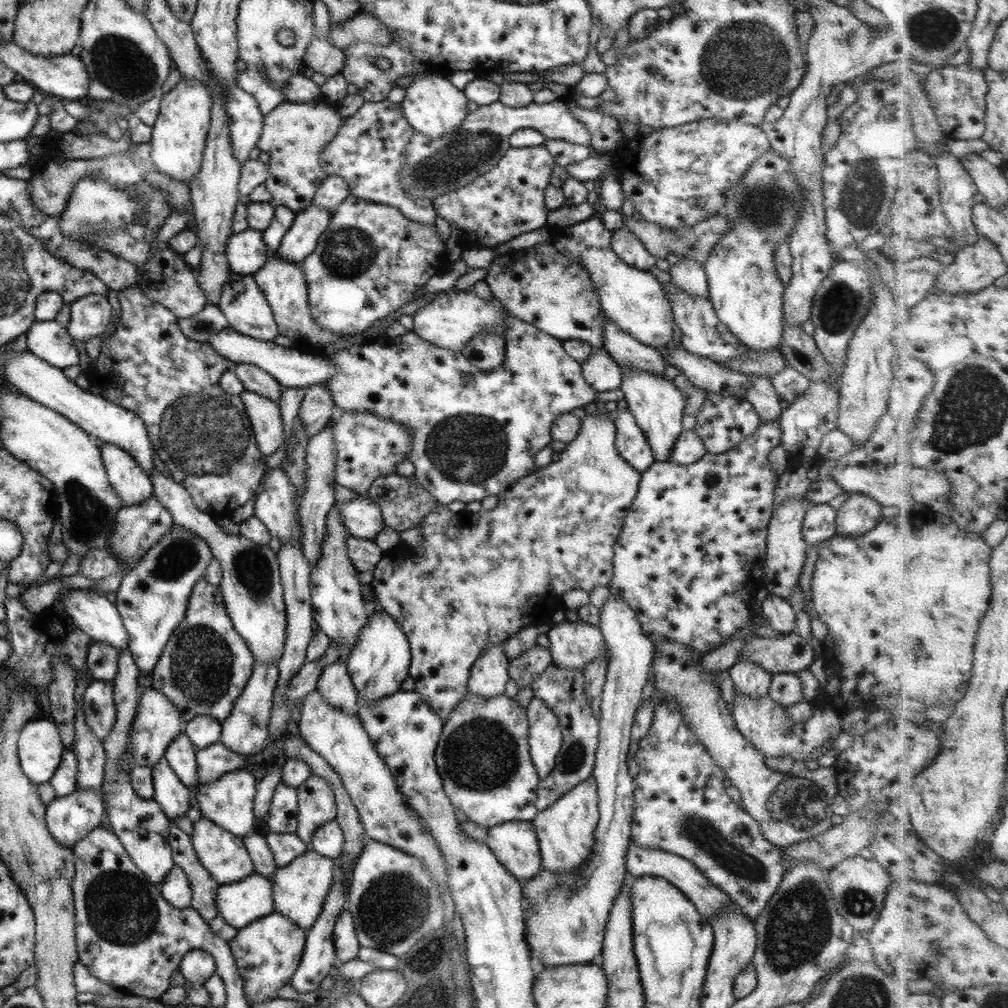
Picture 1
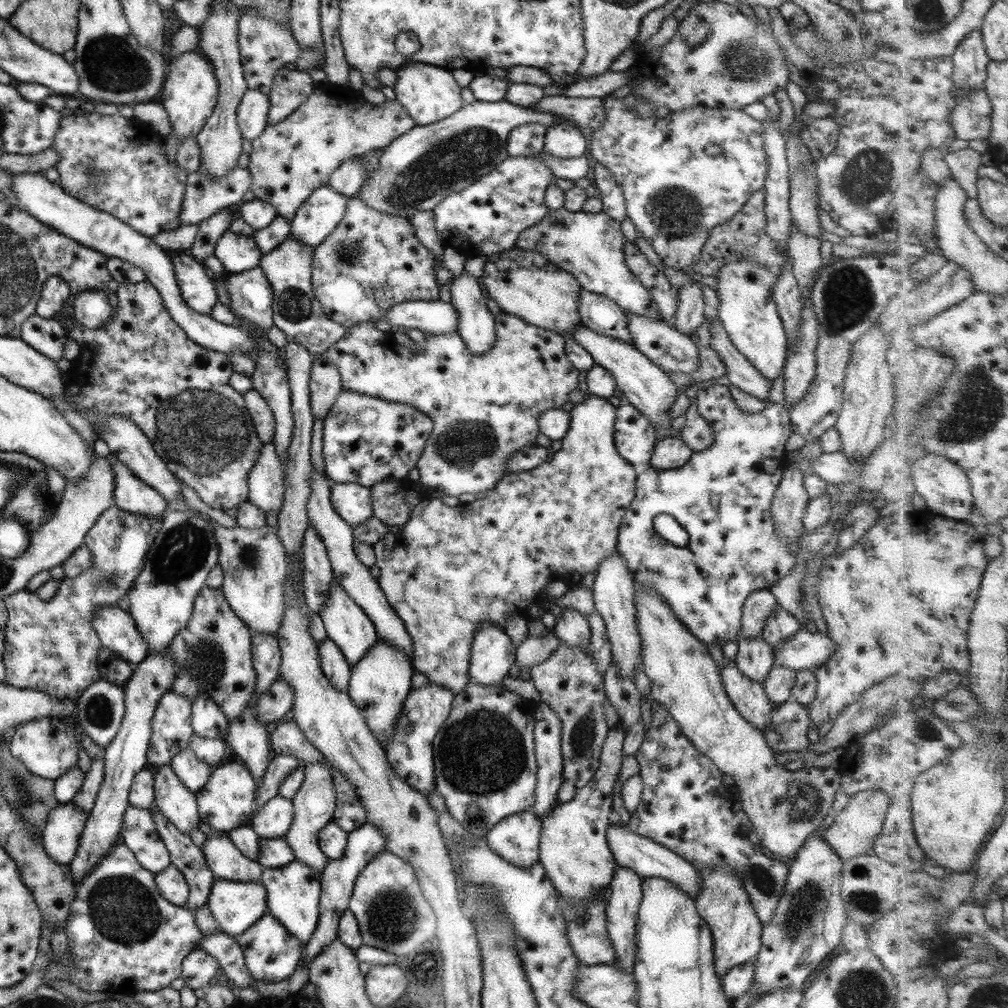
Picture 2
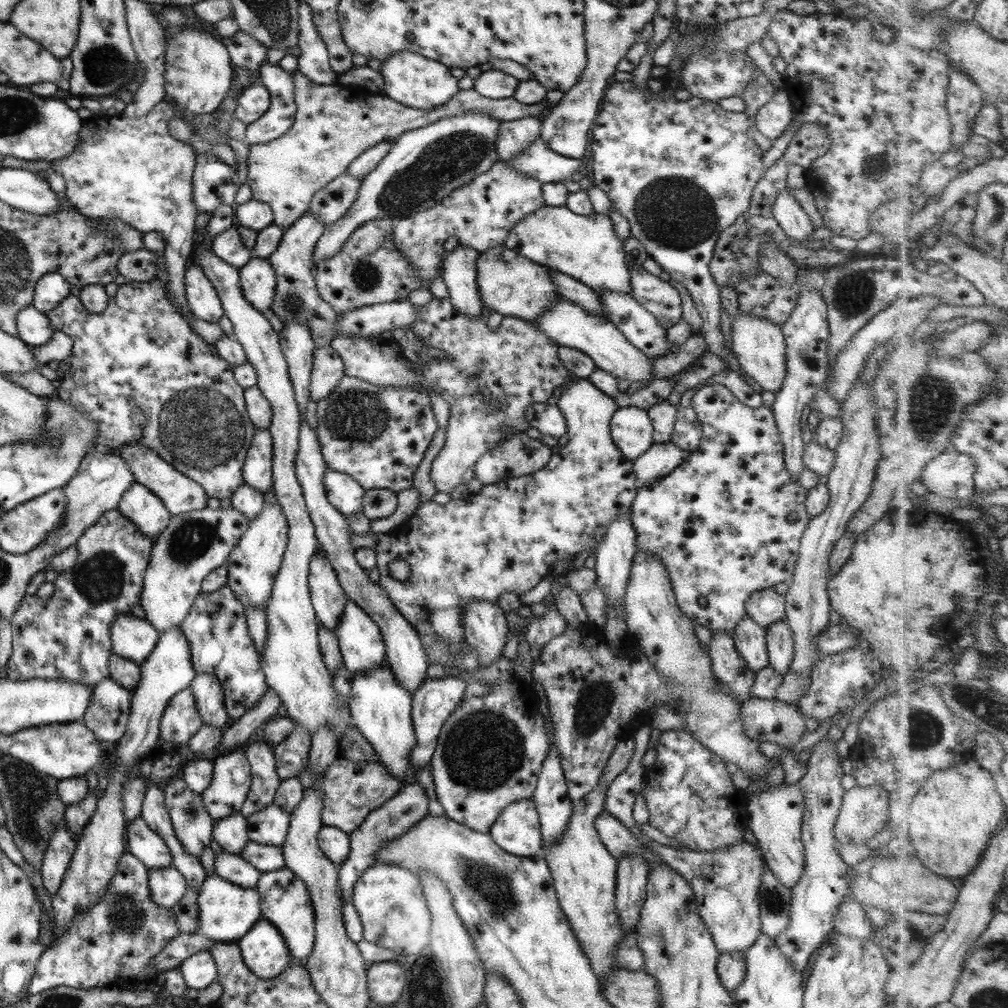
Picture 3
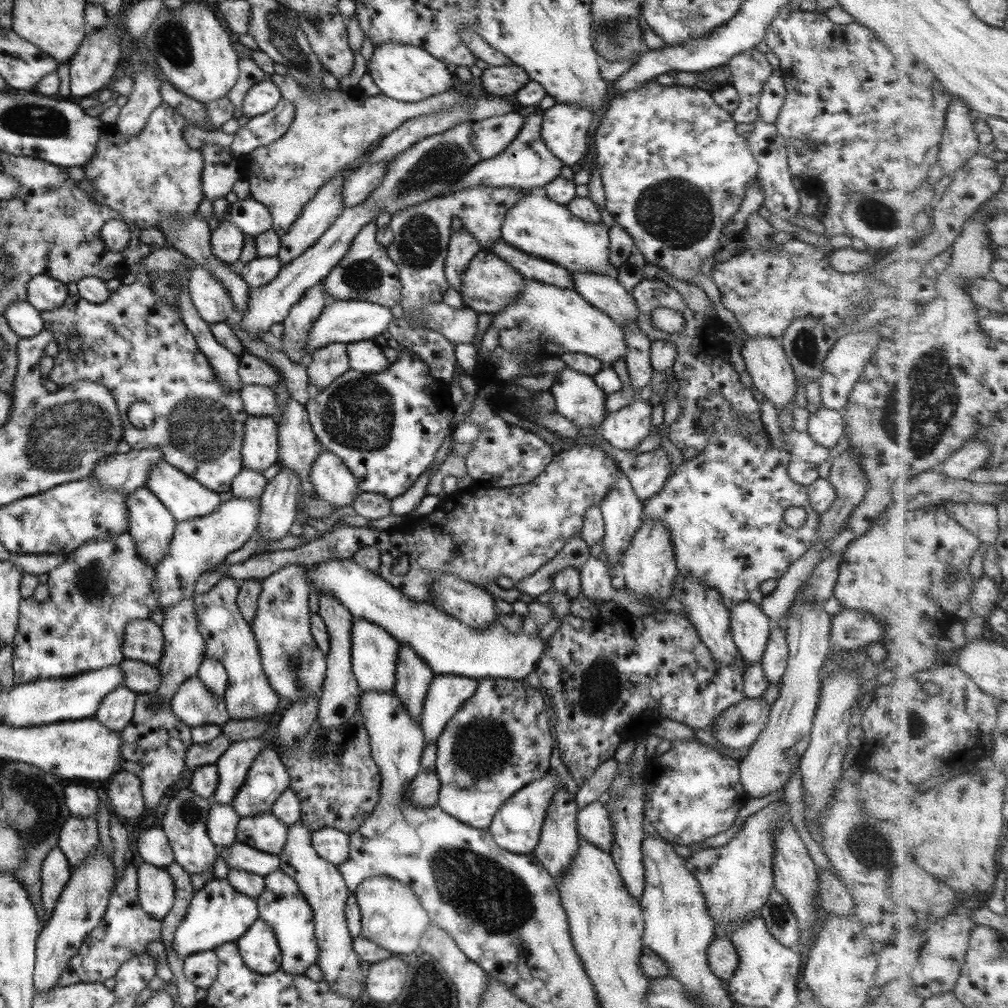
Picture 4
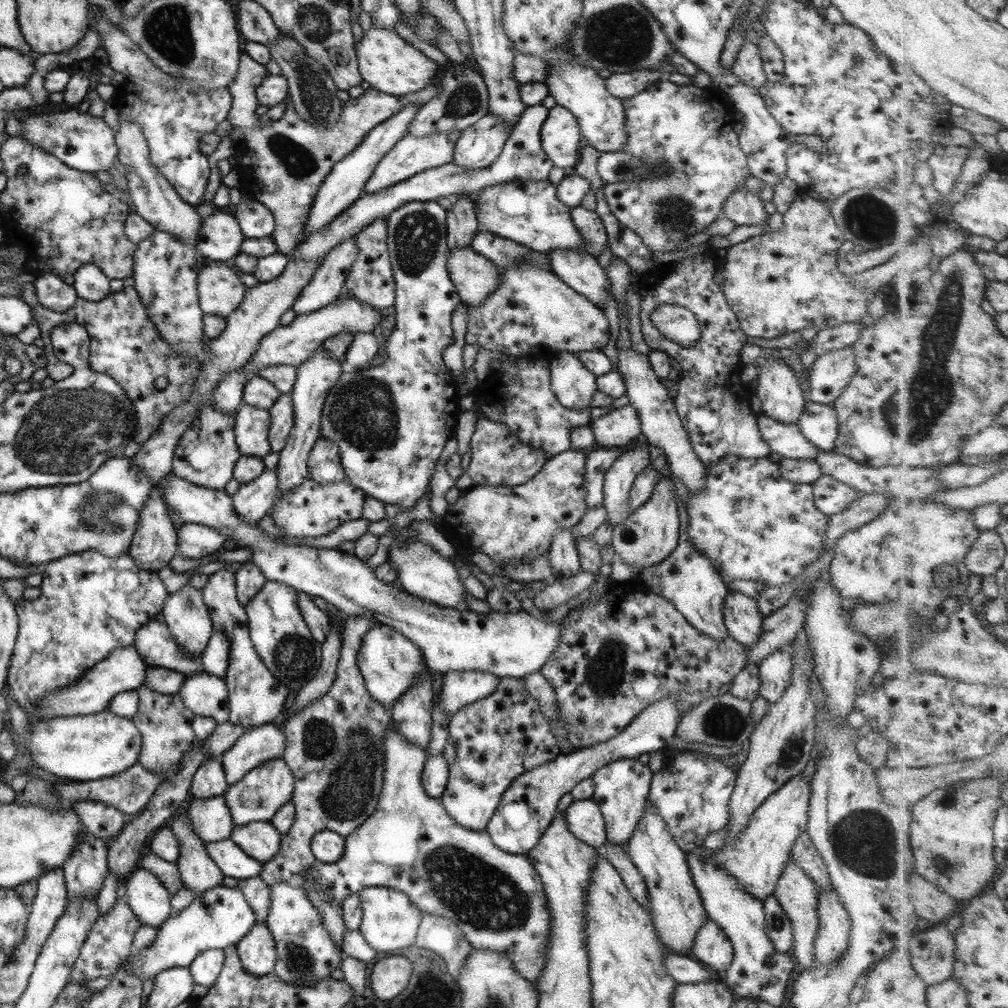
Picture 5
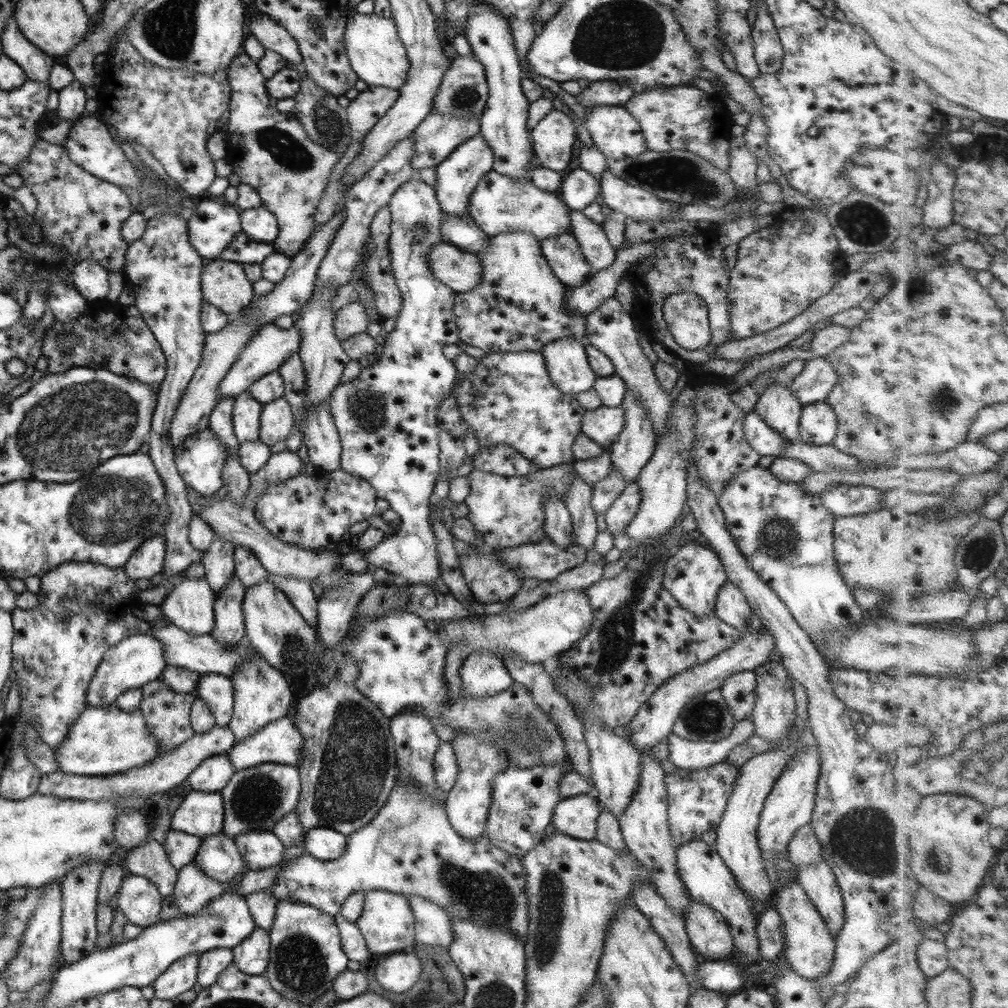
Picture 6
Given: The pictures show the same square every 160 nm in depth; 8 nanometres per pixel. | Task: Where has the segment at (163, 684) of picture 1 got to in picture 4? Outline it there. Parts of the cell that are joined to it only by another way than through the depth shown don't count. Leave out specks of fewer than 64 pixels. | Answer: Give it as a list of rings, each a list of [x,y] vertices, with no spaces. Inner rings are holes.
[[[227,576],[223,577],[205,594],[193,595],[193,612],[197,630],[204,640],[204,658],[212,658],[221,663],[226,672],[225,710],[230,719],[253,719],[261,714],[272,713],[279,697],[269,686],[262,671],[259,651],[251,627],[243,620],[236,596],[239,583]]]

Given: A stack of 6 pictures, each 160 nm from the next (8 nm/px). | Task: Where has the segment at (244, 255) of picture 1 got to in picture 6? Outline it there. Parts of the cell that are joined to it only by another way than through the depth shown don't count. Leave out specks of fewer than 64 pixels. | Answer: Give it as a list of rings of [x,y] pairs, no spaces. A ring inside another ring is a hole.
[[[201,199],[195,207],[195,213],[186,220],[186,225],[189,244],[200,257],[209,258],[211,261],[219,259],[220,252],[223,252],[241,232],[240,215],[237,213],[237,208],[226,204],[222,199]]]

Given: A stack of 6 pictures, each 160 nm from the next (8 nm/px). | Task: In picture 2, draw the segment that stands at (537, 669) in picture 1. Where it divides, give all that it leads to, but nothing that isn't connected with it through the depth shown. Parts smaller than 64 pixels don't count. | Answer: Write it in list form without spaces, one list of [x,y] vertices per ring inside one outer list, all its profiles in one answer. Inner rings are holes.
[[[547,630],[547,633],[543,636],[528,636],[521,644],[516,646],[515,664],[520,669],[530,669],[532,666],[543,662],[560,643],[560,640],[551,630]]]

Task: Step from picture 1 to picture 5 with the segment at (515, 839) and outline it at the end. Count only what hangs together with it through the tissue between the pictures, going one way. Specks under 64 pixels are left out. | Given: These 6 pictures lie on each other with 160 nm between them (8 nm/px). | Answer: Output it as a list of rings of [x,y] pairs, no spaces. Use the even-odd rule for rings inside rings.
[[[666,696],[643,709],[621,732],[605,742],[571,750],[560,754],[546,764],[538,765],[517,776],[500,797],[499,805],[484,832],[491,842],[503,852],[525,855],[551,824],[559,799],[585,778],[590,778],[597,769],[620,759],[637,759],[641,754],[663,750],[671,745],[676,731],[679,714],[676,711],[676,697]]]

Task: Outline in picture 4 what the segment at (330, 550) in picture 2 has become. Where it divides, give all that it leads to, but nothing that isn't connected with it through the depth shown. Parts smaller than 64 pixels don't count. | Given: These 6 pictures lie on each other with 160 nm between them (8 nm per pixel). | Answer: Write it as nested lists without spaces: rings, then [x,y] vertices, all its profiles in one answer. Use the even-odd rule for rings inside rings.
[[[291,398],[286,400],[276,425],[277,462],[290,468],[298,476],[300,493],[304,496],[316,496],[308,476],[314,460],[324,448],[311,431],[304,405]],[[398,642],[392,692],[402,702],[407,713],[417,722],[433,672],[405,643]]]

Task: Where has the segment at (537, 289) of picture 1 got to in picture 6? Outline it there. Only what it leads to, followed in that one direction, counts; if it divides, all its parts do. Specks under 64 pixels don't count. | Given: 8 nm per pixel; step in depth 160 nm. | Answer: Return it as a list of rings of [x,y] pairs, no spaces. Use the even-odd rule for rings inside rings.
[[[443,242],[435,244],[428,252],[428,265],[433,273],[433,278],[439,280],[440,284],[449,288],[454,294],[473,290],[477,287],[477,281],[481,277],[482,266],[476,254],[463,252],[453,245]]]

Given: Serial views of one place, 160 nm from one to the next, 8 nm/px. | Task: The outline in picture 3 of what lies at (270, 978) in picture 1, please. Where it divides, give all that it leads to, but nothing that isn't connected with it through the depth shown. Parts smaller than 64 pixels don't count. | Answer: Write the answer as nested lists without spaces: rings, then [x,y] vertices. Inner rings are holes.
[[[263,918],[259,919],[236,943],[244,965],[261,980],[281,974],[293,963],[281,934]]]

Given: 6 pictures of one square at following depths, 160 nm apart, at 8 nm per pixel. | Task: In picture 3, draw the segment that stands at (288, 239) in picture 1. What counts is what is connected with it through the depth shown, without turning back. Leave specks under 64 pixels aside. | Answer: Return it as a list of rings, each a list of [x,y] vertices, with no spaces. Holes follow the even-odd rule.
[[[342,172],[330,180],[310,198],[308,212],[312,212],[323,226],[337,222],[355,200],[360,180]]]

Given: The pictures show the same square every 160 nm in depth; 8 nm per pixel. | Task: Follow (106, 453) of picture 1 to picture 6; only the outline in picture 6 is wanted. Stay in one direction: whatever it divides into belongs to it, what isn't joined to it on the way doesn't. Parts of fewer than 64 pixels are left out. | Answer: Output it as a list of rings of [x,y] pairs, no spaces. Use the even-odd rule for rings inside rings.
[[[155,535],[144,540],[129,556],[126,564],[122,566],[127,578],[141,580],[151,578],[162,571],[165,555],[165,539],[163,535]]]

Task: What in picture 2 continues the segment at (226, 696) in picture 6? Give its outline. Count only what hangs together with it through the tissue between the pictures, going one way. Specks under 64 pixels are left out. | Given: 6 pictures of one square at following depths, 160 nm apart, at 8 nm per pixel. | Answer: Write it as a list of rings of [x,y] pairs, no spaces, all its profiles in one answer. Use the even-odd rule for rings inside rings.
[[[164,692],[151,717],[147,764],[169,764],[179,749],[188,746],[192,734],[190,701],[180,694]]]

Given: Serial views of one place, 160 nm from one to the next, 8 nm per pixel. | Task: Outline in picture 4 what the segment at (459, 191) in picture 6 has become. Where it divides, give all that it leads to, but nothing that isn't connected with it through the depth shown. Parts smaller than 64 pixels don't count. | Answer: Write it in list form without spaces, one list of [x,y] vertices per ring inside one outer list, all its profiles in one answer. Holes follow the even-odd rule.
[[[514,111],[473,121],[470,139],[477,154],[487,160],[505,150],[515,140],[523,123],[524,117]],[[464,228],[455,232],[451,231],[444,260],[444,274],[450,291],[459,291],[461,274],[468,267],[473,255],[480,249],[473,235]]]

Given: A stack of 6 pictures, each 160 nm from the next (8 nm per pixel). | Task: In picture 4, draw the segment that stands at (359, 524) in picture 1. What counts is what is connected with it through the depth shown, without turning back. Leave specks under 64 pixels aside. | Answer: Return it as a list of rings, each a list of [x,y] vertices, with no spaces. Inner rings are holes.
[[[326,450],[318,454],[308,477],[316,496],[332,506],[351,505],[359,493],[357,481],[349,469]]]

